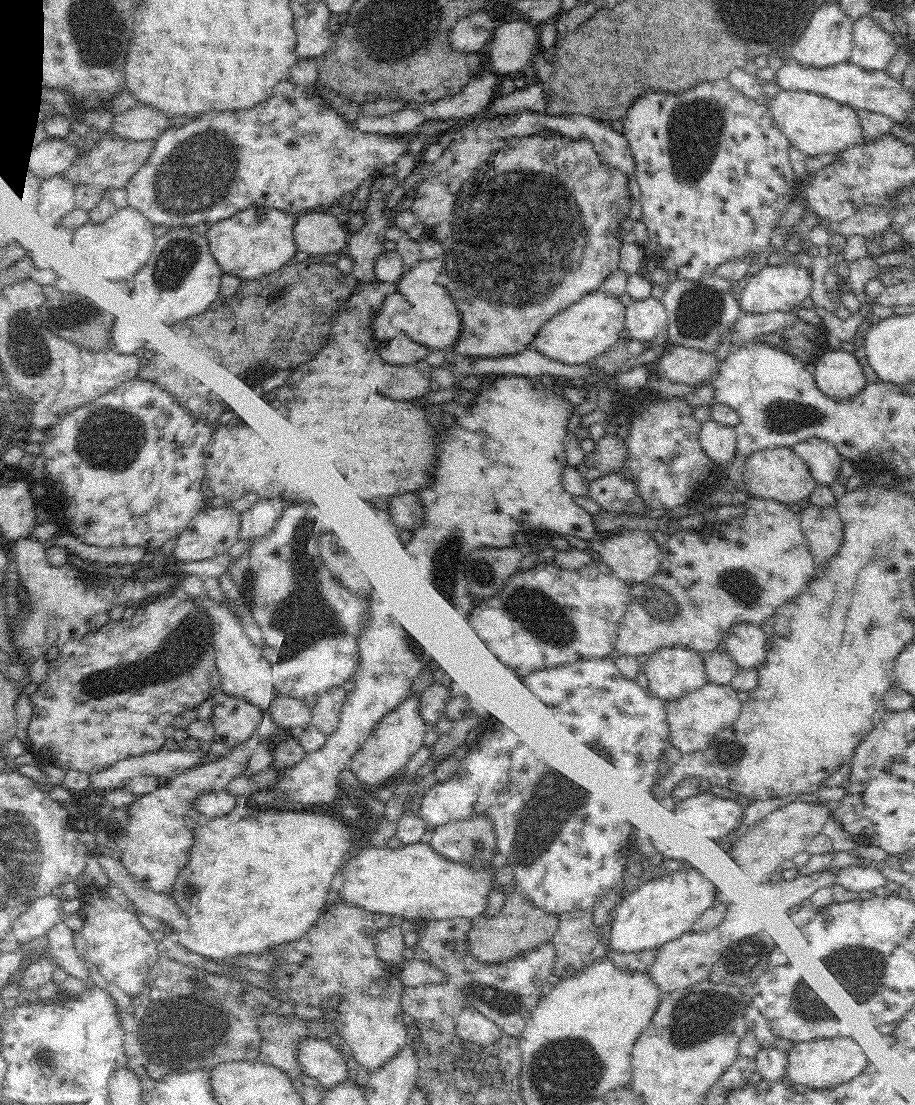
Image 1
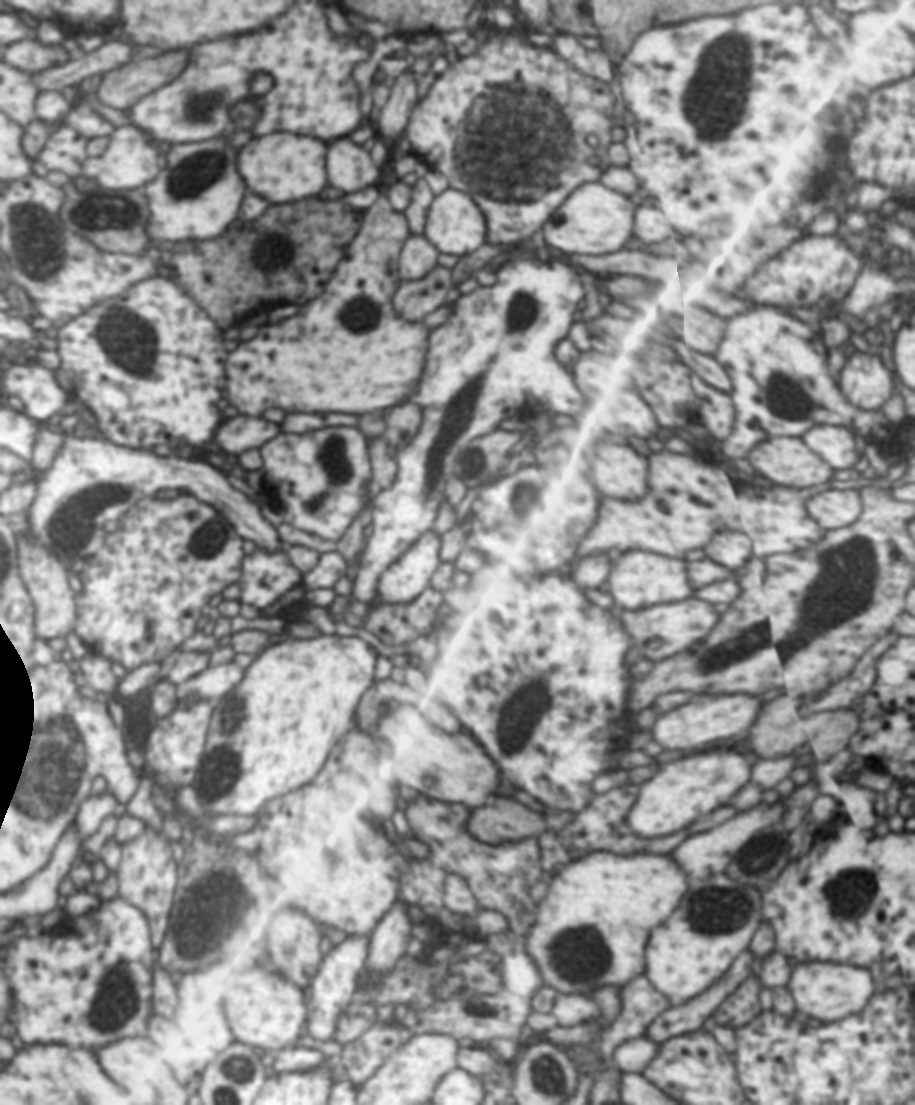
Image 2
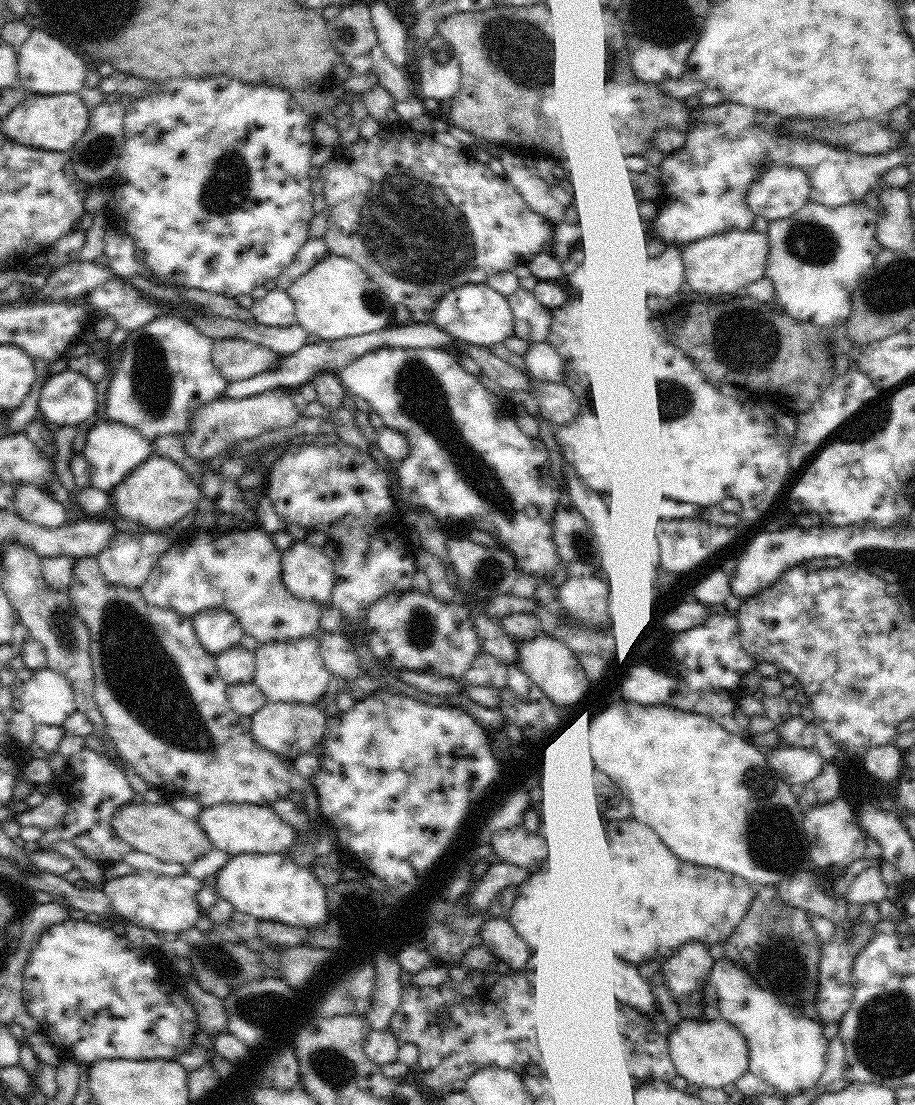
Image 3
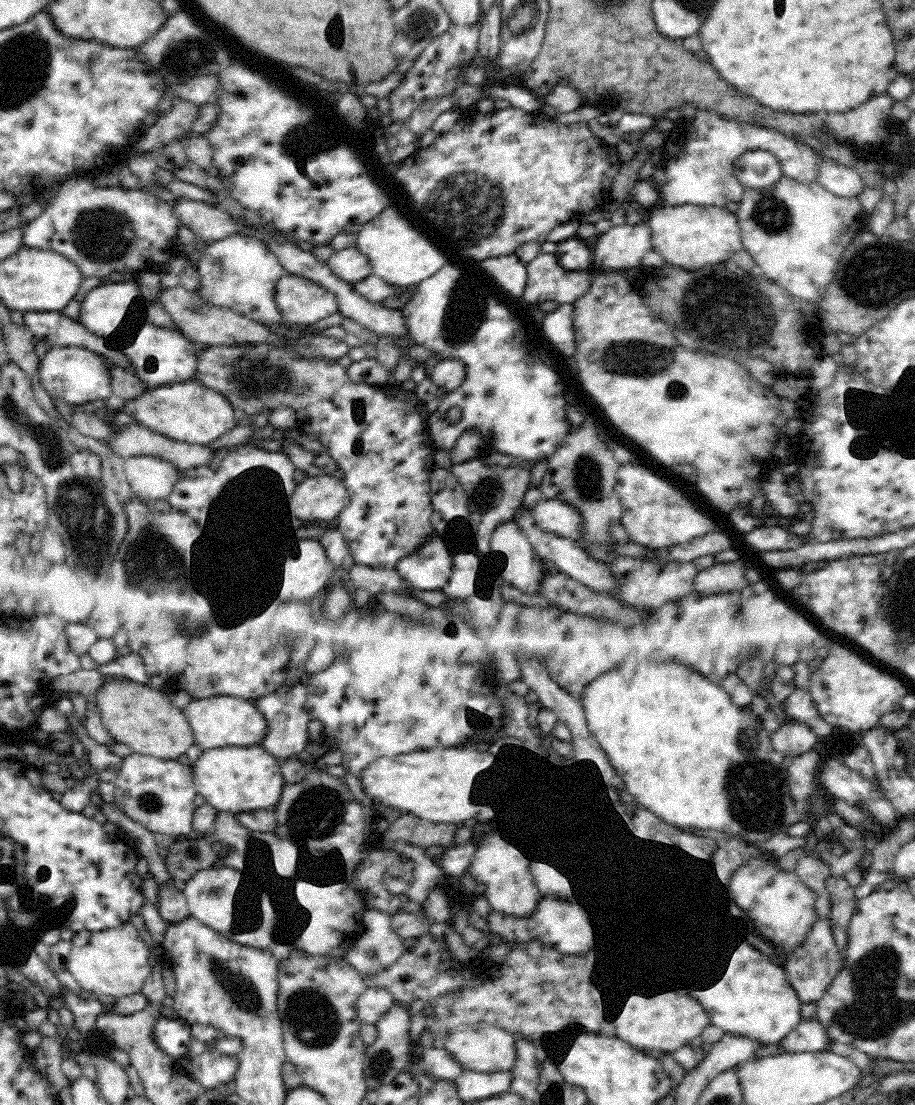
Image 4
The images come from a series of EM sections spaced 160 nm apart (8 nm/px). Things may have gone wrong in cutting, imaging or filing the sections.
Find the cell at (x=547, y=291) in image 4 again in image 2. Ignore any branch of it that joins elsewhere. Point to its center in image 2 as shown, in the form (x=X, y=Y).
(x=416, y=213)

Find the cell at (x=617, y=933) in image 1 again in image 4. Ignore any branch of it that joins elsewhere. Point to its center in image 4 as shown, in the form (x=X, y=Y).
(x=235, y=780)

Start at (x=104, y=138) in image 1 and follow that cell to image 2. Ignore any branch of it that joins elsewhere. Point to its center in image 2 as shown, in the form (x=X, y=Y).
(x=122, y=88)

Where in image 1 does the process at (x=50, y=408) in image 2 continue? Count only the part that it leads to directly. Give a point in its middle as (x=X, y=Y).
(x=7, y=503)

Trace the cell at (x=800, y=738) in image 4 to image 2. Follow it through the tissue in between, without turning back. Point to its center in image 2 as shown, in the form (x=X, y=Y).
(x=213, y=683)

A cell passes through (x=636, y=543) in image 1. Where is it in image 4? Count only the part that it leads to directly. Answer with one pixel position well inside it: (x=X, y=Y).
(x=323, y=499)

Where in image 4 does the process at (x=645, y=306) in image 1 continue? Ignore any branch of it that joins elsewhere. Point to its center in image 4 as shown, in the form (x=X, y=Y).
(x=349, y=263)

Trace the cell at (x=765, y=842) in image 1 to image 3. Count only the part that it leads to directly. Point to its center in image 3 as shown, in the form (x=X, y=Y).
(x=155, y=829)

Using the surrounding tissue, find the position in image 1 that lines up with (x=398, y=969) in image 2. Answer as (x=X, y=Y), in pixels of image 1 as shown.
(x=416, y=1081)

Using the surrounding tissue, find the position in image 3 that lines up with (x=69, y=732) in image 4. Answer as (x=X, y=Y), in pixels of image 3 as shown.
(x=56, y=837)

